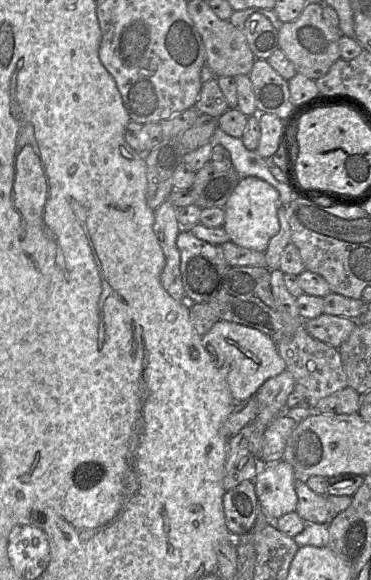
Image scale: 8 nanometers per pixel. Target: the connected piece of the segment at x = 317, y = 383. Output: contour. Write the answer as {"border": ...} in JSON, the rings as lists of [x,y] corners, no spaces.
{"border":[[[299,326],[292,337],[286,337],[275,344],[286,363],[286,370],[292,374],[296,384],[307,389],[306,403],[310,409],[314,409],[322,398],[348,386],[338,349],[311,337],[304,326]]]}

